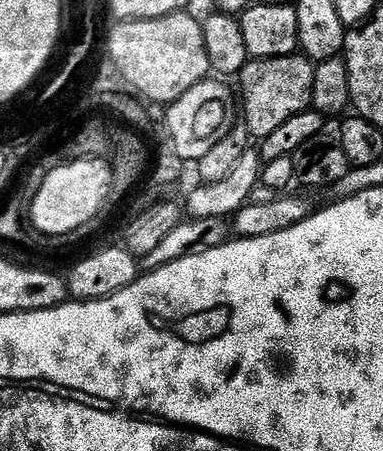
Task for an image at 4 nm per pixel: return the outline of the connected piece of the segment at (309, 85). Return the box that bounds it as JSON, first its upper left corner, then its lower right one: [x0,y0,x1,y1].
[239,56,314,139]

